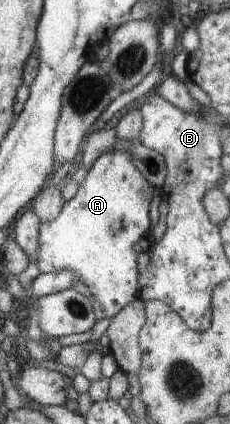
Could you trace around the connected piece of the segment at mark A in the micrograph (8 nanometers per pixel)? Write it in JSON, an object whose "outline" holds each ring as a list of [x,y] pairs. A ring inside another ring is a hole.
{"outline":[[[117,136],[115,146],[103,152],[90,167],[85,180],[78,186],[77,194],[66,202],[53,222],[39,225],[39,252],[36,266],[40,273],[69,269],[75,271],[91,294],[103,307],[105,317],[119,314],[126,304],[138,296],[139,281],[137,252],[133,246],[144,243],[144,234],[151,230],[149,204],[152,184],[137,170],[131,158],[132,144]]]}

